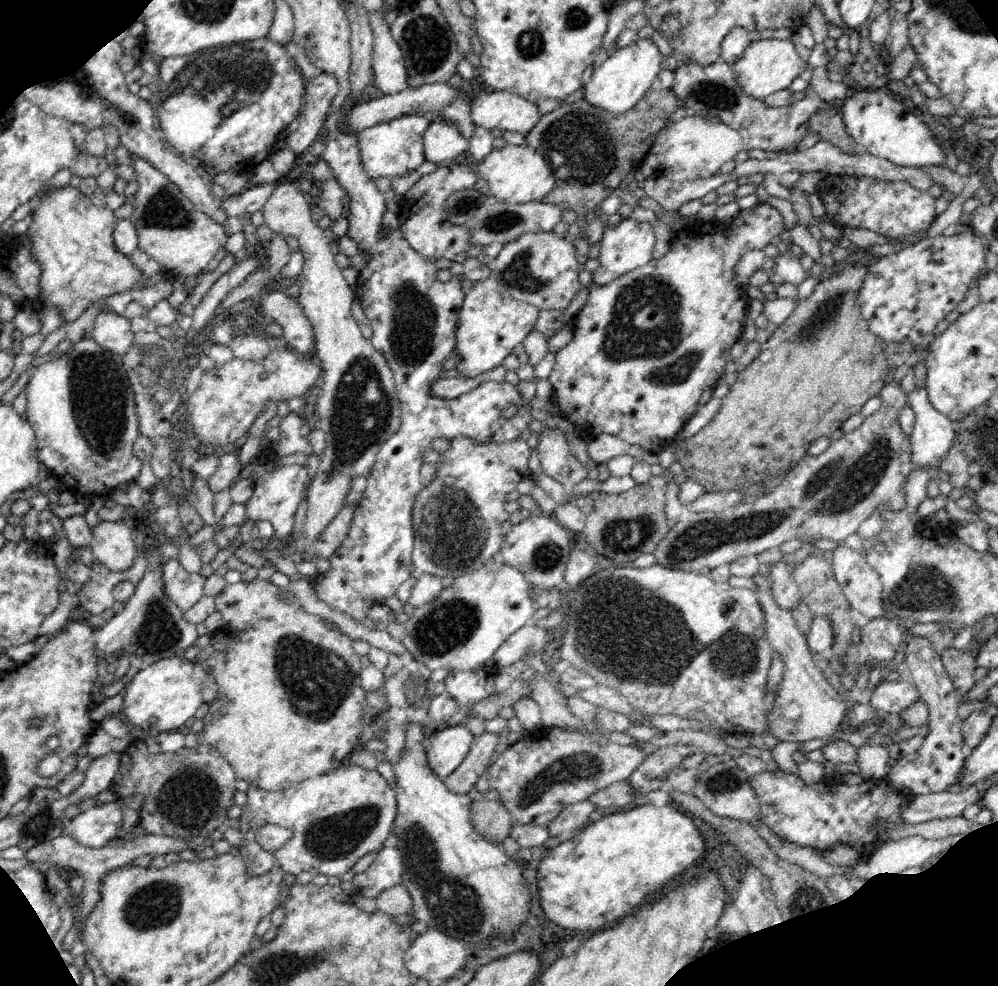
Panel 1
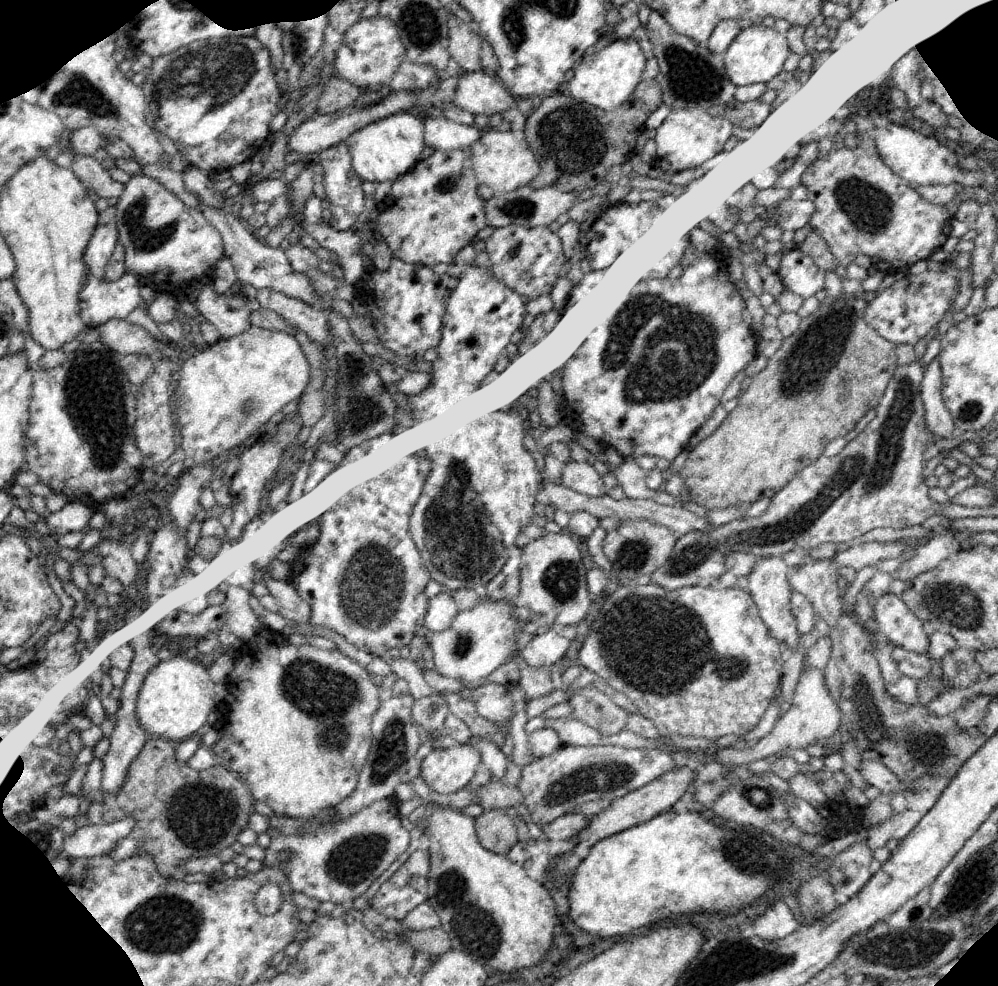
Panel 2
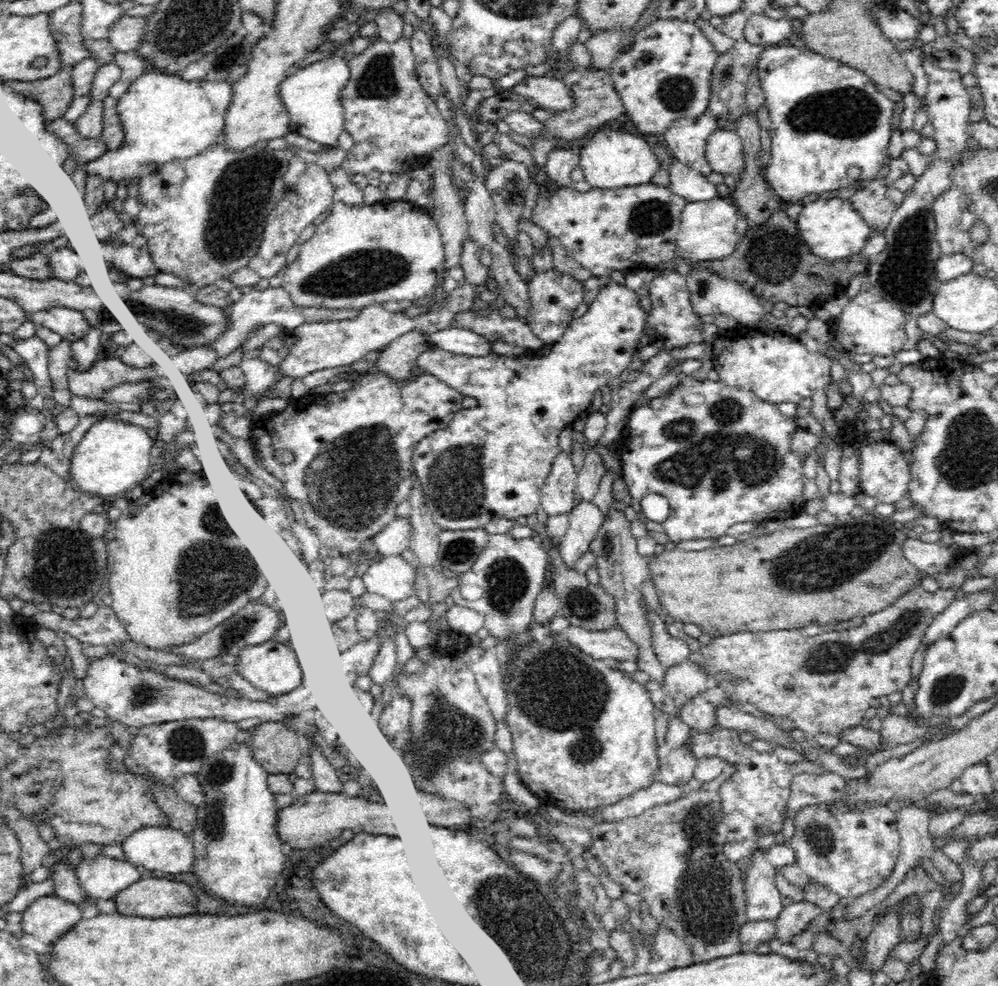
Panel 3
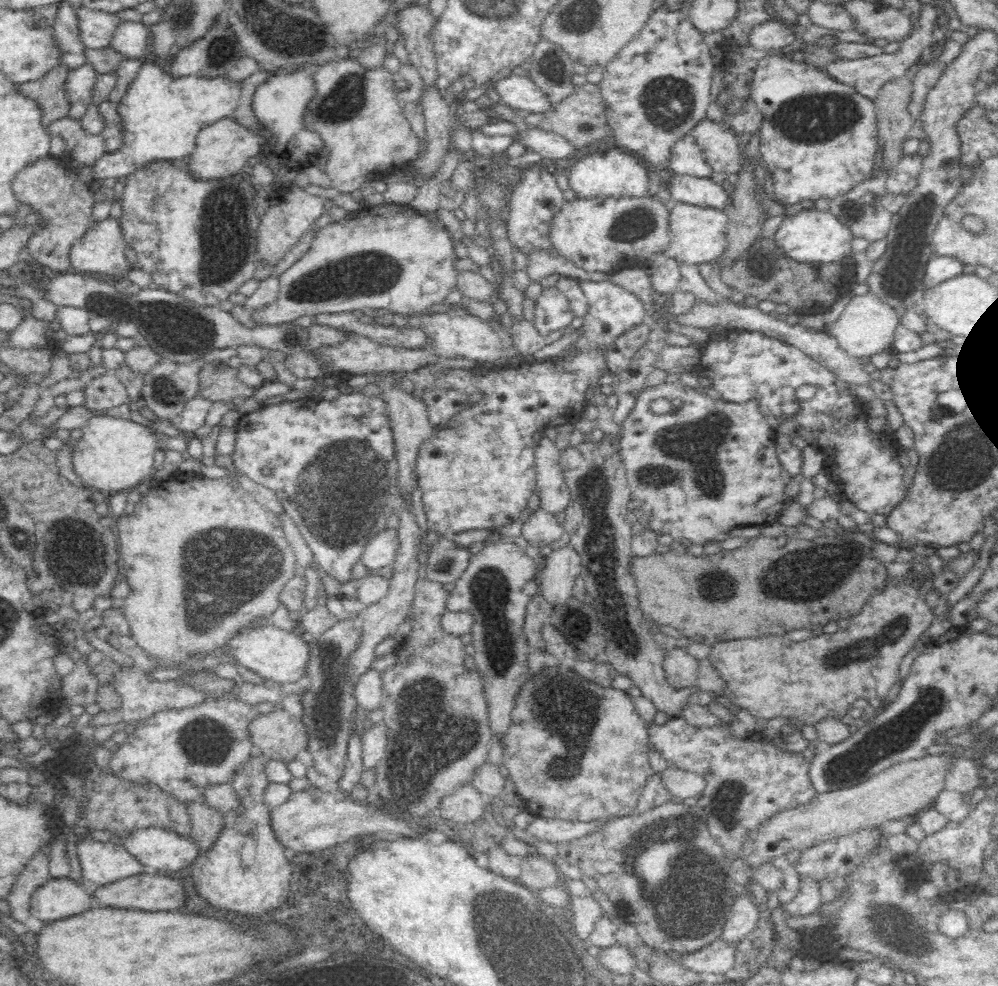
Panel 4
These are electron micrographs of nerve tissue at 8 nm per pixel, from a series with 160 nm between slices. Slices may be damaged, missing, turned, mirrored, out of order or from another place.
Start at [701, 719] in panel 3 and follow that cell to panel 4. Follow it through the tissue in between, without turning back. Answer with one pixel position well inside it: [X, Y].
[597, 478]

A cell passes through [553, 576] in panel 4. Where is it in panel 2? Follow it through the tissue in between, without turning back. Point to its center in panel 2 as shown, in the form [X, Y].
[582, 477]

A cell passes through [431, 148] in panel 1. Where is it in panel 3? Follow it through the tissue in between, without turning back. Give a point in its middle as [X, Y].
[689, 183]

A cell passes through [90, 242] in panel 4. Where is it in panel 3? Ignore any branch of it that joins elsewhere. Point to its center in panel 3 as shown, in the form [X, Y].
[66, 264]

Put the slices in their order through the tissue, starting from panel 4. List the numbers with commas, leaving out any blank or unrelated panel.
4, 3, 2, 1

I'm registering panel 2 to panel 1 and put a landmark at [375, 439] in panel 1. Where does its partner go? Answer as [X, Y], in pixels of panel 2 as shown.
[369, 433]

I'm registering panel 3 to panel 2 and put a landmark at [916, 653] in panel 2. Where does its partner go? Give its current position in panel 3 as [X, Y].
[757, 847]

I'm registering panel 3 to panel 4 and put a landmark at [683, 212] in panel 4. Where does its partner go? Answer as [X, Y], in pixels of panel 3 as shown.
[691, 207]

